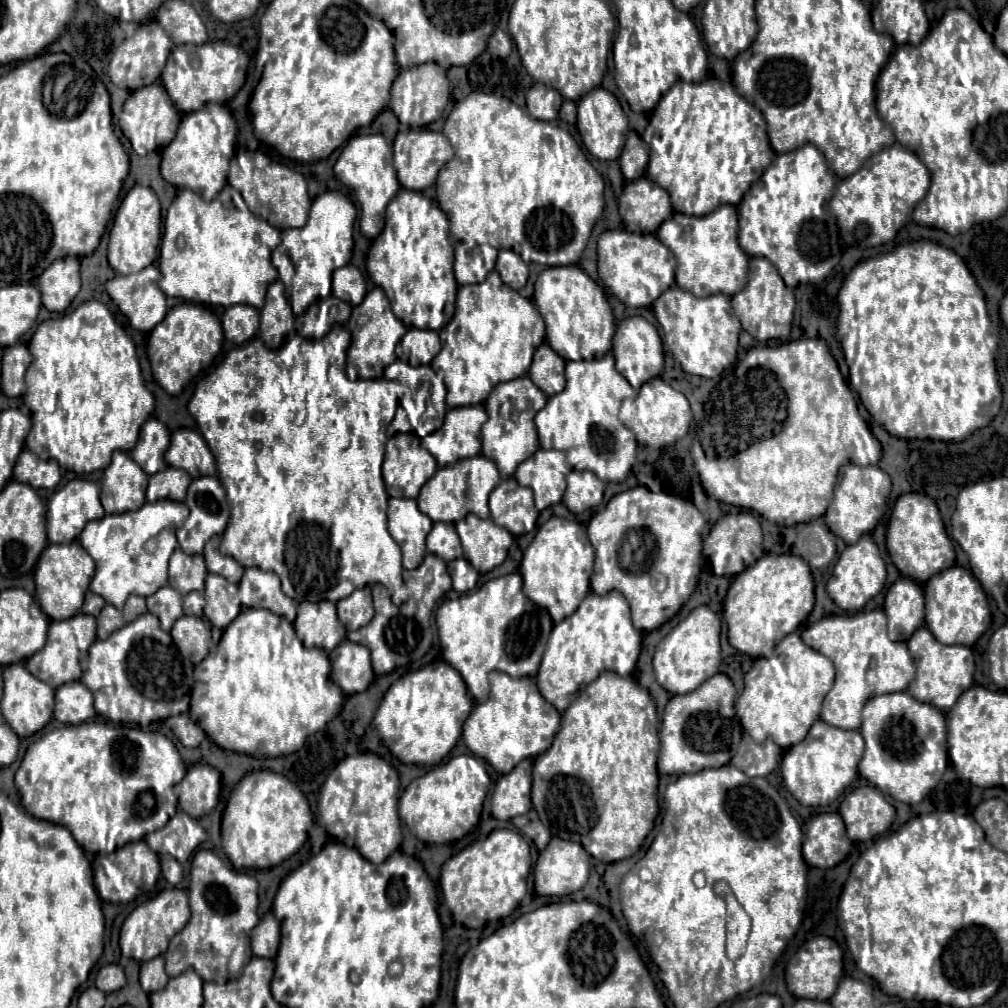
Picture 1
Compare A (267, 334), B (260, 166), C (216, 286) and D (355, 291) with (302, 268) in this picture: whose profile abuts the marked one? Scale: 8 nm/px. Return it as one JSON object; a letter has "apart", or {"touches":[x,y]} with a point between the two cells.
{"A":{"touches":[287,295]},"B":{"touches":[299,226]},"C":{"touches":[272,263]},"D":{"touches":[333,274]}}

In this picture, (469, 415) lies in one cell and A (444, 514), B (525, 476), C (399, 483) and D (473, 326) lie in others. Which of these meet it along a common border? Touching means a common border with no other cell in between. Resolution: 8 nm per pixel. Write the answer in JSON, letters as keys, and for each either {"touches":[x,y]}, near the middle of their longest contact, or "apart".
{"A":{"touches":[459,459]},"B":"apart","C":{"touches":[429,452]},"D":{"touches":[465,405]}}

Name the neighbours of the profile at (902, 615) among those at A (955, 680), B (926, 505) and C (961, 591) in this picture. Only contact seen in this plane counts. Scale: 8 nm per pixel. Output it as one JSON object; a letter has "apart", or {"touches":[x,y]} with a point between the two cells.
{"A":{"touches":[915,631]},"B":{"touches":[912,579]},"C":{"touches":[924,603]}}

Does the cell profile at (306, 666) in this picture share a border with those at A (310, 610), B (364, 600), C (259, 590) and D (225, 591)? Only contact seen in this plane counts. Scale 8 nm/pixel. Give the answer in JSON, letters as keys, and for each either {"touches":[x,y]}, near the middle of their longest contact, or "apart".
{"A":{"touches":[306,645]},"B":"apart","C":{"touches":[265,609]},"D":{"touches":[235,618]}}

